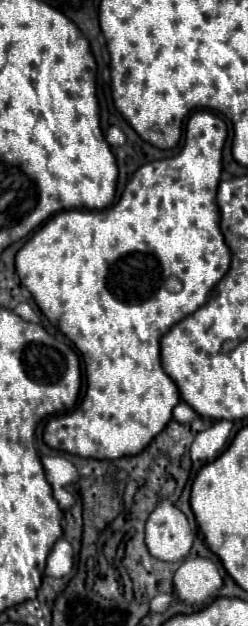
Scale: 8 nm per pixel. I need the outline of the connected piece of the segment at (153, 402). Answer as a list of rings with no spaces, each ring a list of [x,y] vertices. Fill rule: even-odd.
[[[196,111],[188,123],[186,123],[186,143],[184,149],[180,151],[180,155],[176,155],[174,159],[162,159],[162,161],[152,161],[148,165],[142,165],[130,179],[130,183],[126,185],[120,201],[104,211],[62,211],[56,213],[52,219],[48,219],[34,235],[30,241],[26,241],[26,245],[16,253],[16,273],[22,281],[22,285],[26,285],[26,289],[32,293],[36,305],[40,307],[40,311],[54,323],[60,327],[60,331],[80,349],[84,363],[86,363],[86,383],[88,383],[88,391],[84,401],[69,413],[63,413],[53,416],[46,429],[44,429],[44,443],[56,451],[66,451],[72,455],[80,455],[80,457],[92,457],[92,459],[118,459],[124,455],[136,455],[140,451],[144,451],[150,441],[164,431],[164,427],[170,423],[172,419],[172,411],[174,407],[180,403],[180,393],[176,383],[162,371],[160,365],[160,339],[170,331],[172,325],[176,325],[180,319],[184,319],[186,315],[194,313],[198,307],[202,307],[206,303],[208,291],[226,275],[228,267],[230,267],[230,259],[232,259],[232,251],[224,241],[224,235],[220,231],[220,211],[216,205],[216,191],[218,191],[218,183],[220,183],[220,173],[222,173],[222,147],[226,141],[228,129],[226,123],[216,117],[214,113],[208,111]],[[176,275],[182,281],[182,291],[180,293],[170,293],[164,285],[164,281]]]

